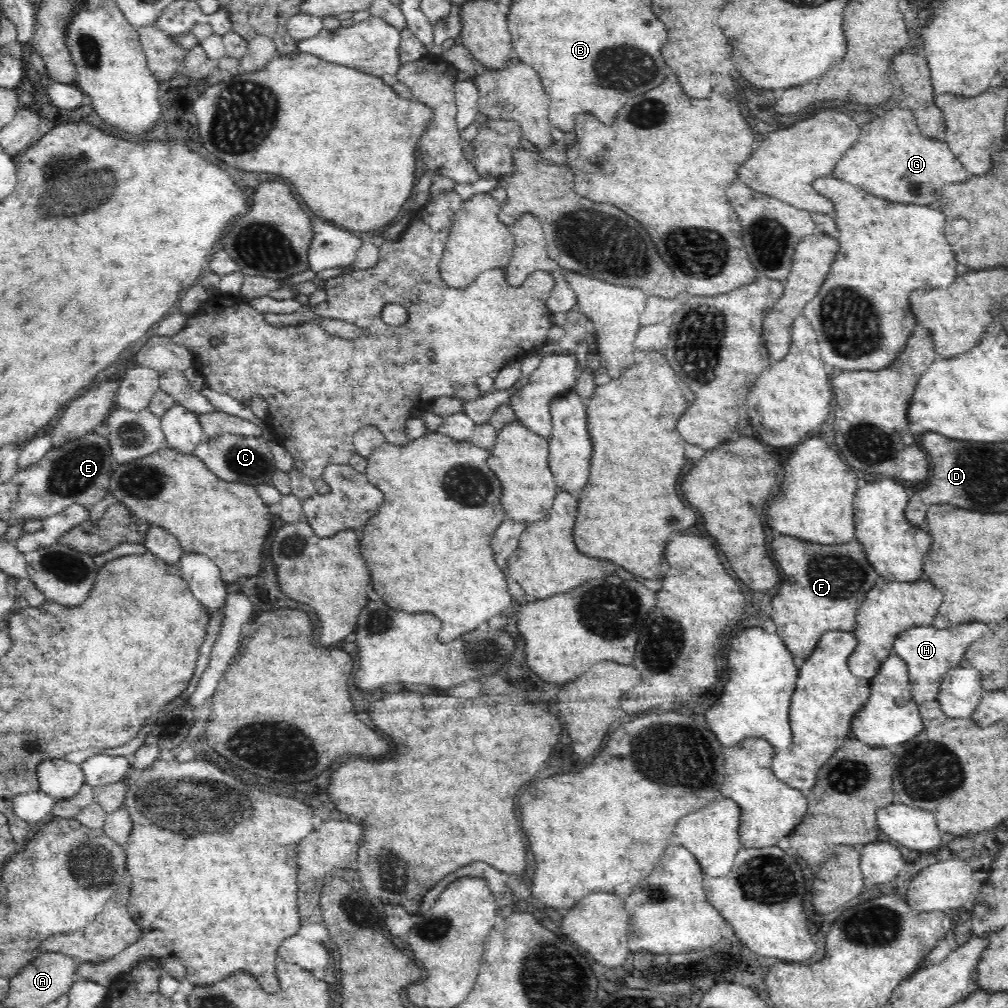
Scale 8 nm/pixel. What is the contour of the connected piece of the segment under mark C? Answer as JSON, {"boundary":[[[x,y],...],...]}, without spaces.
{"boundary":[[[221,431],[212,438],[205,437],[192,452],[201,458],[206,466],[218,478],[230,482],[246,482],[252,486],[266,483],[272,484],[272,476],[278,470],[274,465],[274,457],[268,448],[268,441],[262,436],[232,434],[231,431]]]}

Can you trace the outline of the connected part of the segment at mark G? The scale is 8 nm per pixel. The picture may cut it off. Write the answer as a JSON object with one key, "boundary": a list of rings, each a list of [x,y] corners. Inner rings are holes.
{"boundary":[[[892,105],[886,118],[878,118],[862,130],[858,142],[840,158],[831,175],[876,197],[922,206],[930,204],[926,194],[940,196],[944,186],[968,180],[968,172],[949,149],[949,144],[943,138],[930,140],[922,136],[916,128],[916,120],[910,109]]]}

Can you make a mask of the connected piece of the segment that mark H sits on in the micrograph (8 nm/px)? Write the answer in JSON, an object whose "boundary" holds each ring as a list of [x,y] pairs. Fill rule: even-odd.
{"boundary":[[[985,622],[956,625],[949,629],[917,626],[900,633],[894,641],[893,654],[898,655],[908,665],[913,699],[919,705],[936,700],[944,674],[965,664],[964,654],[967,653],[968,646],[989,633],[989,625]]]}

